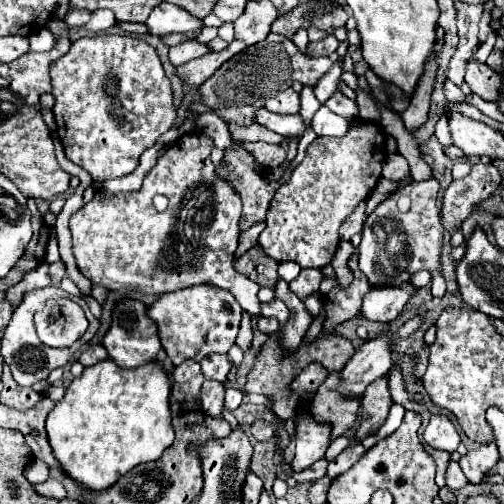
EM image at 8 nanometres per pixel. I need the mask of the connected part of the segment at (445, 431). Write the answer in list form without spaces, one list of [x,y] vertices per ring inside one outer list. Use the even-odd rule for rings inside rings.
[[[445,415],[431,417],[429,425],[423,431],[423,439],[425,439],[425,445],[439,449],[439,451],[447,451],[447,453],[457,451],[457,445],[461,441],[453,423]]]

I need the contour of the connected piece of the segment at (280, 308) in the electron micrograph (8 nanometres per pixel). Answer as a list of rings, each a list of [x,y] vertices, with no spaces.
[[[273,299],[269,303],[261,303],[261,315],[263,317],[275,317],[281,321],[281,327],[285,325],[285,321],[289,319],[289,309],[285,307],[283,301],[279,299]]]

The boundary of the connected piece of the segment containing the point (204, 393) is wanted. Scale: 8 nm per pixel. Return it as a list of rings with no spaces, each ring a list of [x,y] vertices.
[[[205,381],[203,383],[203,387],[201,387],[201,407],[203,407],[205,413],[209,413],[209,417],[221,419],[223,395],[225,395],[223,383],[221,385],[217,385],[217,381]]]

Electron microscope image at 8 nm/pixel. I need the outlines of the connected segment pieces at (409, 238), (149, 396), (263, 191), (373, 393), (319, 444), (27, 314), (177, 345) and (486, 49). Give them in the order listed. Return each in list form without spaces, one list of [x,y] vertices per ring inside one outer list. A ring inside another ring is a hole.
[[[411,181],[401,191],[389,195],[375,211],[365,219],[361,231],[361,243],[357,247],[359,269],[367,277],[369,285],[375,287],[393,287],[403,285],[411,279],[413,273],[425,269],[431,273],[431,293],[433,297],[445,295],[445,277],[439,269],[439,257],[443,247],[443,229],[437,209],[437,191],[439,183],[429,181]],[[401,199],[407,199],[407,205],[401,207]]]
[[[111,359],[87,367],[45,421],[47,441],[61,471],[89,491],[103,491],[133,467],[157,461],[175,439],[169,393],[171,381],[157,361],[135,371],[121,369]]]
[[[235,143],[233,149],[225,151],[225,167],[219,167],[217,173],[233,183],[243,199],[241,229],[249,229],[257,221],[263,221],[279,183],[269,183],[265,179],[263,167],[253,159],[253,155],[247,153],[241,143]]]
[[[381,377],[381,379],[373,381],[365,389],[365,395],[361,399],[361,415],[363,417],[361,417],[361,423],[353,437],[357,441],[363,441],[367,435],[375,433],[385,423],[391,405],[393,405],[393,401],[391,401],[391,393],[387,387],[387,379]]]
[[[307,407],[297,409],[297,433],[295,433],[295,459],[291,461],[293,471],[303,471],[319,461],[329,447],[329,423],[317,423]]]
[[[52,285],[45,287],[45,289],[37,289],[37,291],[25,293],[21,305],[15,309],[15,313],[13,313],[13,317],[11,317],[11,321],[9,321],[7,329],[5,329],[5,335],[3,335],[3,339],[1,339],[1,355],[3,355],[5,363],[9,365],[9,369],[11,369],[11,373],[13,373],[13,379],[15,379],[19,385],[29,385],[29,387],[31,387],[33,383],[37,383],[37,381],[41,381],[41,379],[47,379],[47,375],[49,375],[53,369],[63,367],[63,365],[69,363],[69,359],[75,355],[75,351],[69,351],[69,349],[53,349],[53,347],[43,345],[41,339],[39,339],[37,333],[35,333],[33,315],[35,315],[37,309],[41,309],[41,307],[45,305],[45,301],[51,299],[51,297],[55,297],[55,299],[57,299],[57,297],[69,297],[69,299],[72,299],[81,306],[83,311],[85,311],[85,315],[87,315],[87,319],[89,319],[87,339],[93,337],[93,335],[97,333],[97,329],[99,329],[99,321],[91,315],[91,311],[89,311],[89,307],[87,307],[87,303],[83,298],[73,297],[73,295],[69,295],[69,293],[59,293],[59,289],[56,289],[56,286]]]
[[[195,285],[165,293],[147,309],[147,317],[155,321],[161,345],[173,365],[181,365],[187,359],[199,363],[211,353],[227,353],[235,343],[241,313],[243,309],[237,299],[231,293],[225,293],[225,289],[213,285]]]
[[[491,31],[491,33],[489,33],[489,39],[487,39],[487,41],[485,41],[477,51],[475,51],[475,55],[473,55],[473,57],[475,57],[479,63],[485,63],[485,61],[487,61],[487,55],[493,51],[495,37],[497,37],[497,35],[495,35],[495,31]]]

